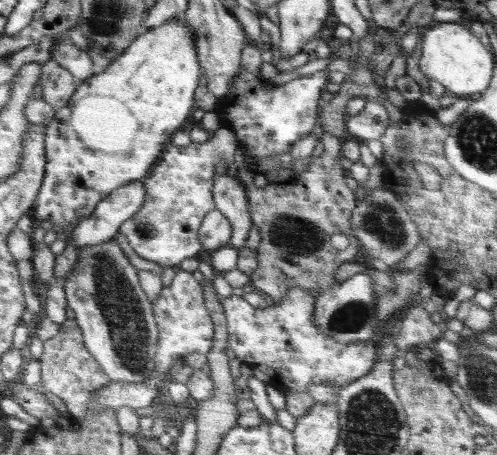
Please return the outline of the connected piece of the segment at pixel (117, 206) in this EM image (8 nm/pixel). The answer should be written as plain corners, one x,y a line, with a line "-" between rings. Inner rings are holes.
142,180
125,184
112,191
97,204
96,211
82,220
73,230
71,241
77,250
84,245
95,245
113,239
122,223
136,214
143,205
145,188

